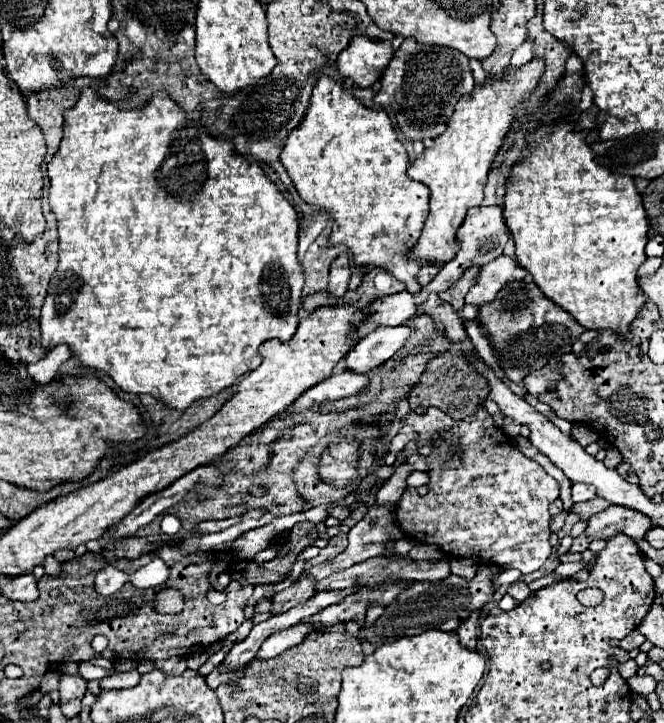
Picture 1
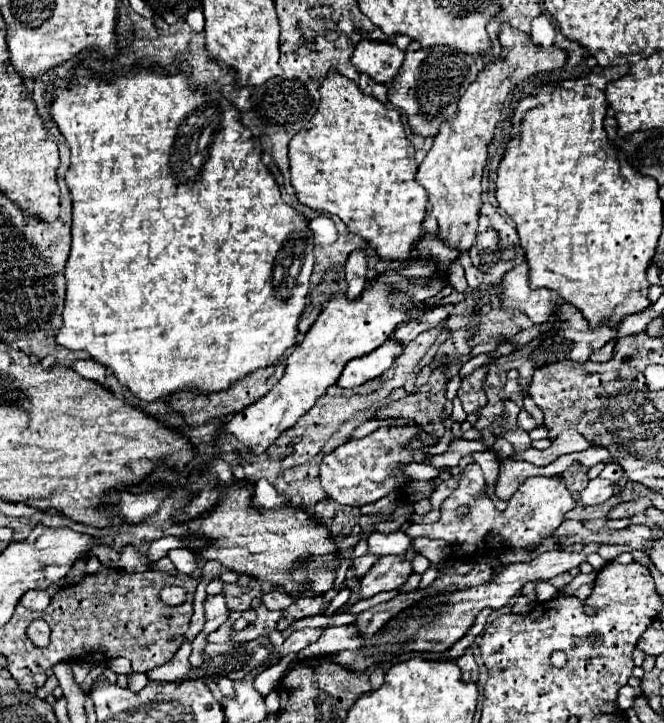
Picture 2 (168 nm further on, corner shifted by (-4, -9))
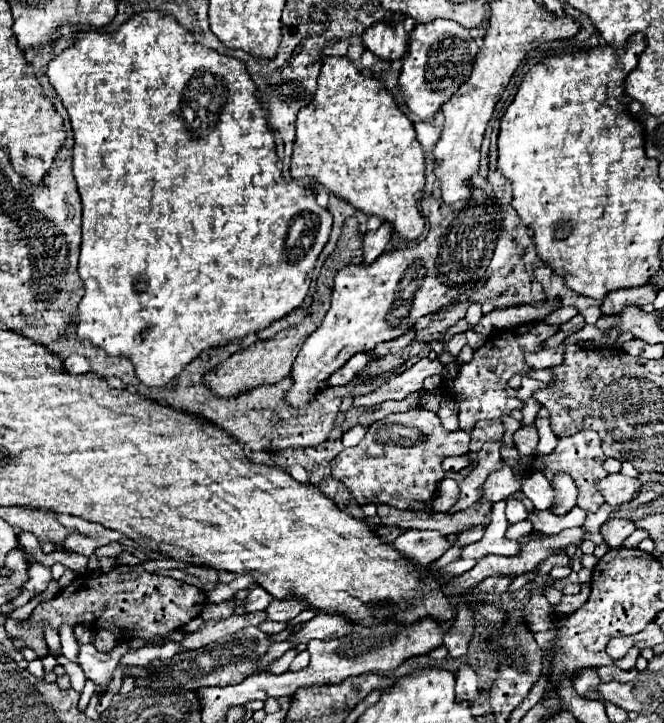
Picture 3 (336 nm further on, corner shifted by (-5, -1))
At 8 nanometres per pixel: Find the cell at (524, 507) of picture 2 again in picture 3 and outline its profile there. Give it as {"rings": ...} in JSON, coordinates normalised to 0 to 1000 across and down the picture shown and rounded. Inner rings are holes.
{"rings":[[[840,656],[840,661],[831,667],[831,675],[837,680],[837,694],[828,703],[828,708],[834,711],[852,711],[867,694],[867,678],[864,678],[864,667],[858,667],[858,661],[852,661],[852,656]]]}

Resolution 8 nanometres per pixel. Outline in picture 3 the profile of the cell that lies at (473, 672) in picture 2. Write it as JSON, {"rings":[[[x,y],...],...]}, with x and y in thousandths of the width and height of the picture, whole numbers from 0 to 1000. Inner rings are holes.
{"rings":[[[699,918],[690,927],[687,963],[690,963],[690,971],[705,971],[705,974],[711,974],[720,963],[720,935],[705,918]]]}

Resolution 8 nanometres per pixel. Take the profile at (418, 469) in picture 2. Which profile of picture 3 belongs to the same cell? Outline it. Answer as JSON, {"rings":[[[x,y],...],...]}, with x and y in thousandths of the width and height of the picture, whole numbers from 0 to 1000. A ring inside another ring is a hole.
{"rings":[[[684,631],[684,633],[672,633],[669,650],[672,653],[693,653],[693,650],[705,647],[708,642],[711,642],[711,636],[705,631]]]}

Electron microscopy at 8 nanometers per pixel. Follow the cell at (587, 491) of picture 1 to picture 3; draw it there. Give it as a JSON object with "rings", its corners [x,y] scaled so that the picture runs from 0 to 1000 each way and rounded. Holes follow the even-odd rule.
{"rings":[[[919,656],[913,664],[907,661],[907,667],[901,667],[901,678],[907,678],[907,686],[922,700],[952,694],[961,686],[964,675],[967,667],[961,661],[946,661],[940,656]]]}

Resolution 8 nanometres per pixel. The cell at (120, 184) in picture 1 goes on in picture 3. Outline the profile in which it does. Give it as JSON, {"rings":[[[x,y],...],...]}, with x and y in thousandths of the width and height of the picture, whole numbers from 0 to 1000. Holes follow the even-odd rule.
{"rings":[[[220,14],[220,17],[211,17],[211,19],[202,19],[196,28],[190,28],[175,44],[117,44],[111,47],[111,61],[102,64],[99,69],[93,69],[93,75],[87,75],[75,89],[72,89],[72,97],[69,97],[78,119],[84,122],[87,133],[93,136],[102,158],[105,158],[105,166],[108,166],[108,180],[111,180],[111,207],[108,207],[108,238],[111,238],[111,246],[114,246],[114,254],[117,254],[117,266],[120,266],[123,281],[123,335],[120,342],[120,368],[117,368],[117,376],[120,376],[120,385],[127,387],[127,396],[130,396],[130,407],[120,418],[120,445],[117,445],[117,470],[127,470],[133,467],[142,479],[148,481],[157,481],[163,490],[169,492],[190,492],[199,498],[199,503],[205,506],[205,517],[208,523],[220,531],[220,534],[247,534],[250,528],[256,528],[265,517],[271,517],[271,512],[286,503],[304,484],[313,484],[313,481],[325,481],[331,479],[334,473],[349,473],[349,470],[361,470],[361,467],[370,467],[377,462],[386,462],[392,459],[395,454],[407,451],[413,443],[437,434],[440,429],[446,429],[461,407],[464,407],[464,398],[467,398],[467,390],[470,390],[470,373],[473,373],[473,362],[479,360],[482,349],[488,346],[491,335],[494,335],[494,326],[497,326],[497,318],[500,318],[500,296],[479,285],[476,282],[476,268],[470,266],[470,252],[467,252],[467,260],[461,260],[458,254],[440,254],[440,252],[431,252],[422,232],[419,232],[419,216],[416,216],[416,202],[413,202],[413,188],[410,188],[410,180],[401,169],[401,149],[389,141],[386,136],[386,116],[380,113],[380,108],[373,105],[370,100],[370,91],[364,83],[355,83],[349,77],[337,77],[328,75],[325,69],[316,69],[316,66],[307,66],[301,61],[292,58],[292,50],[286,41],[280,41],[277,36],[268,33],[268,28],[256,19],[241,19],[235,14]],[[443,307],[443,332],[434,332],[434,324],[437,324],[437,313]]]}

